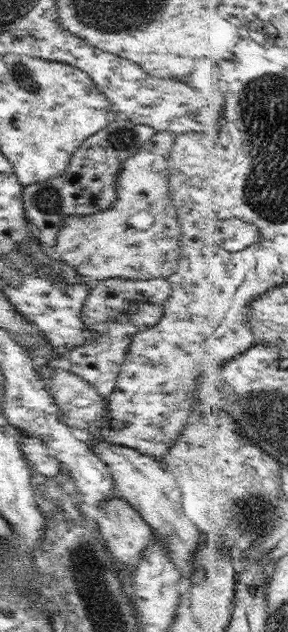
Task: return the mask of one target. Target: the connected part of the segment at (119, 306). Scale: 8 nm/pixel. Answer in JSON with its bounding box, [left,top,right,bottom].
[65,277,170,399]

